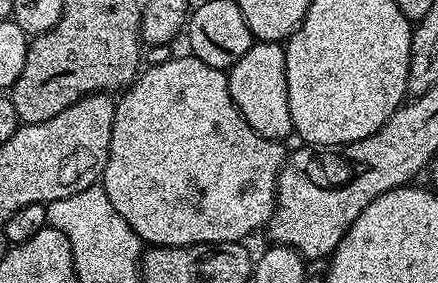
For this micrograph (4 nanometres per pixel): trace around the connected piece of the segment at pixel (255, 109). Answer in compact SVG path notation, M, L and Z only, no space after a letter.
M255 41L228 72L230 92L236 109L260 133L269 139L286 141L294 135L292 113L288 109L288 81L286 80L286 48L282 43Z

